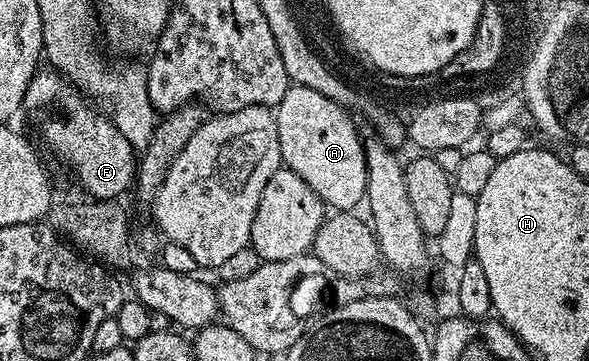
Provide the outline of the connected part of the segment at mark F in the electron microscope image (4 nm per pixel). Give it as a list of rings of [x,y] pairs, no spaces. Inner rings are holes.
[[[38,69],[24,93],[22,111],[31,123],[41,123],[42,136],[73,168],[88,197],[112,201],[132,189],[139,163],[137,151],[115,128],[108,115],[99,111],[60,71]]]

